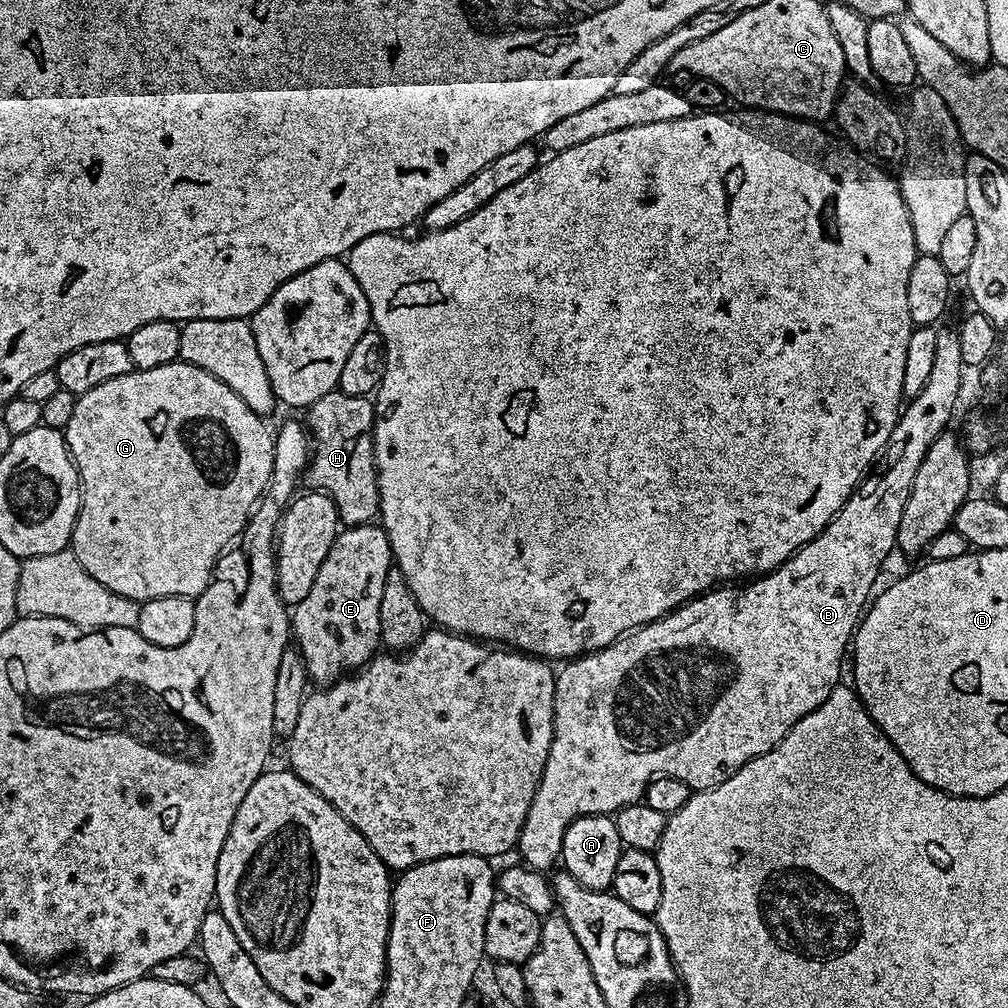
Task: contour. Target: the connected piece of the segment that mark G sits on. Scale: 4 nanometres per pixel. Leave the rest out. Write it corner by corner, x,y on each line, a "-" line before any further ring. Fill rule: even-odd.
177,362
166,366
154,366
154,370
133,370
122,374
122,378
110,378
102,386
94,386
86,394
76,397
74,414
70,424
63,430
64,440
68,443
68,452
76,463
80,475
80,512
76,516
76,525
72,531
70,551
82,562
82,566
102,586
114,590
131,600
146,601
167,596
191,596
198,598
208,589
208,583
214,578
216,559
228,543
235,541
248,524
252,509
268,486
274,462
274,432
267,428
265,421
230,386
218,382
214,374
206,374
193,364

